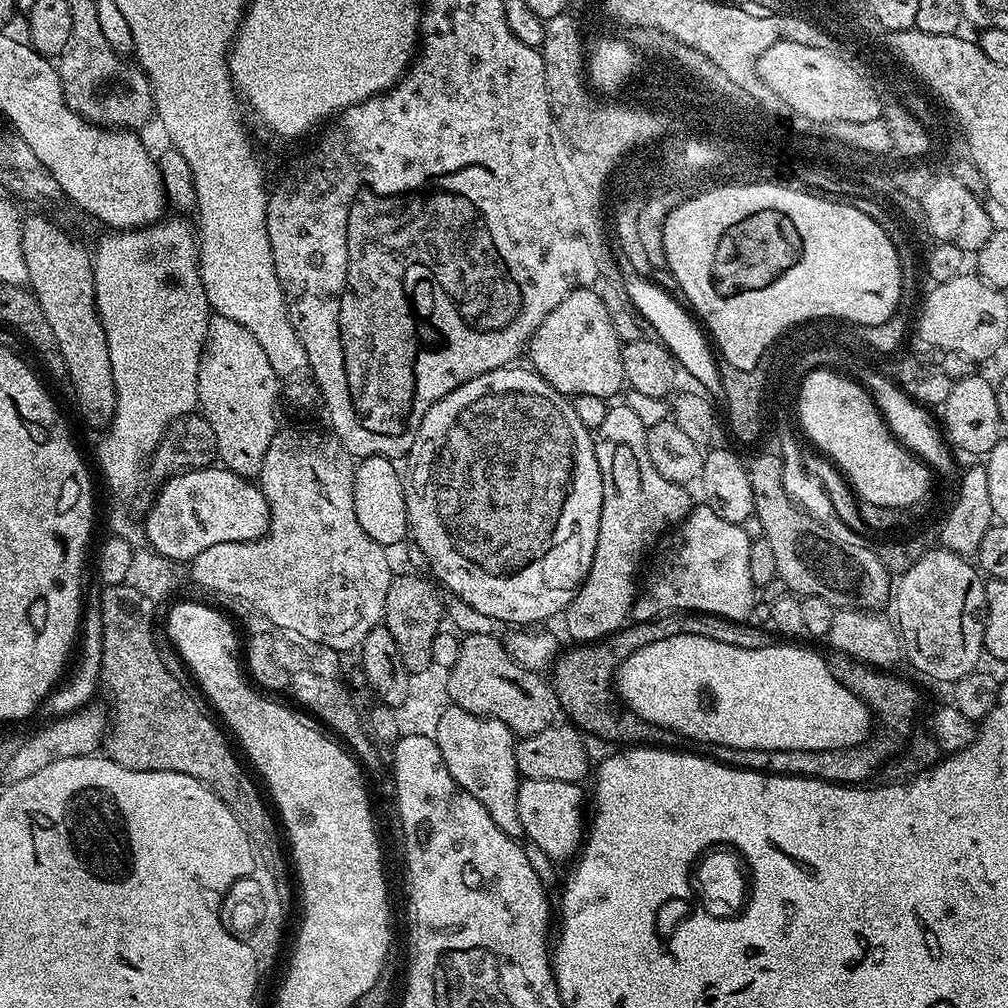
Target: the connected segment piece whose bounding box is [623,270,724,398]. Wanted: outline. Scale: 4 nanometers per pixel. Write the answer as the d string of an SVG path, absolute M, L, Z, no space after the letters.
M631 270L625 271L623 275L625 290L632 300L632 307L642 317L643 323L657 332L655 335L659 342L671 352L677 365L683 371L685 368L701 384L697 385L709 397L719 397L724 390L720 381L720 365L713 349L710 347L709 337L702 331L701 325L690 315L689 309L679 299L676 301L674 297L670 296L672 294L669 294L659 283L653 282L649 277L640 276Z

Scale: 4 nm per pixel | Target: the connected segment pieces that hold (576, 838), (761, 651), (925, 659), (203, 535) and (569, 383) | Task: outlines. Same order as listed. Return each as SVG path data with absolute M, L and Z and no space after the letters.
M553 780L520 781L518 818L522 818L524 836L532 839L533 846L538 851L545 852L552 860L571 861L586 839L586 792L582 789L580 784Z
M676 632L663 636L660 640L649 640L634 654L627 656L623 662L616 666L614 677L614 691L619 703L625 709L638 714L646 722L663 728L665 733L677 732L688 740L701 740L704 744L717 744L720 748L737 748L740 754L746 752L781 752L782 750L838 750L839 748L852 748L855 744L863 744L869 739L868 731L872 728L873 709L864 704L859 695L846 686L842 686L839 675L833 672L829 661L823 660L816 652L808 648L799 648L796 642L773 642L758 648L749 648L742 644L727 644L718 642L714 638L699 636L696 632Z
M943 546L930 547L924 556L898 576L894 584L894 624L902 641L903 655L906 660L908 656L909 662L922 675L932 680L955 682L977 671L979 664L976 663L984 652L984 586L981 573L965 557L949 552Z
M209 466L205 468L194 468L191 471L182 471L176 475L169 476L159 485L160 493L156 496L156 501L152 504L152 509L148 512L148 517L142 520L142 532L148 540L146 540L147 547L157 552L158 555L164 556L166 559L173 562L192 561L198 554L202 554L202 550L206 550L210 546L218 546L222 542L246 542L247 540L256 540L259 536L264 535L268 530L268 523L270 522L270 510L266 498L260 493L259 487L251 479L234 474L229 468L223 466Z
M576 288L534 330L534 334L528 339L526 356L529 356L530 367L550 385L554 390L558 390L563 396L569 398L581 396L582 394L594 394L598 398L608 400L619 390L625 387L623 376L622 358L620 357L622 343L618 334L615 333L610 314L607 313L606 306L603 305L603 298L599 291L592 288Z

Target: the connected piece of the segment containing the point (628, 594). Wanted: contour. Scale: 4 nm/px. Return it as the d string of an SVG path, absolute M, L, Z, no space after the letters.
M613 403L609 407L602 426L594 429L594 443L598 470L602 474L602 518L598 522L598 546L594 546L594 562L590 562L586 578L562 616L564 628L572 639L569 641L572 642L603 640L610 633L625 627L632 611L632 601L638 595L636 567L639 566L644 551L652 543L655 545L669 529L685 520L694 507L692 496L685 485L670 482L670 478L662 478L662 474L654 470L654 462L650 462L648 453L648 428L644 426L642 419L634 414L628 403Z

